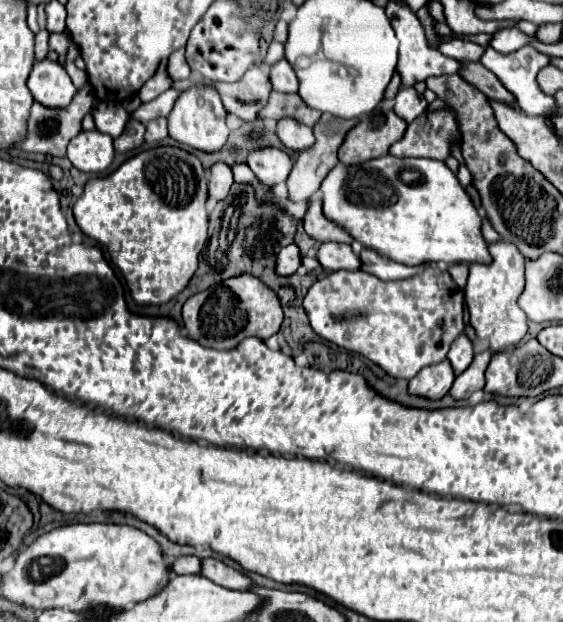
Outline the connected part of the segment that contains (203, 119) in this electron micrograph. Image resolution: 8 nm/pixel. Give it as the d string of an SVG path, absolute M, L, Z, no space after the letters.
M190 86L182 90L168 116L168 132L174 140L184 142L196 150L214 152L226 144L230 132L226 126L226 114L228 112L220 100L220 94L212 86Z

